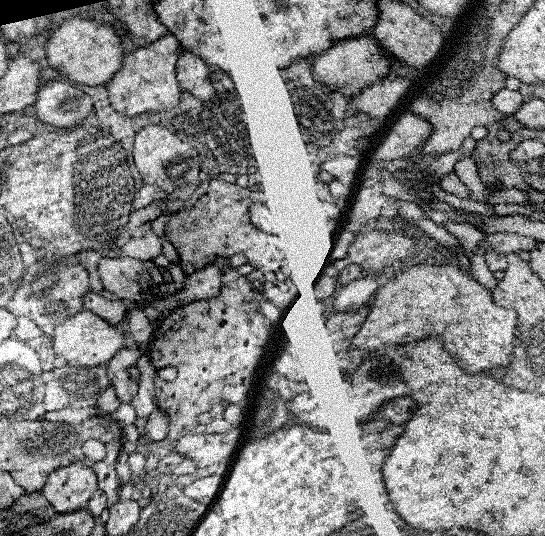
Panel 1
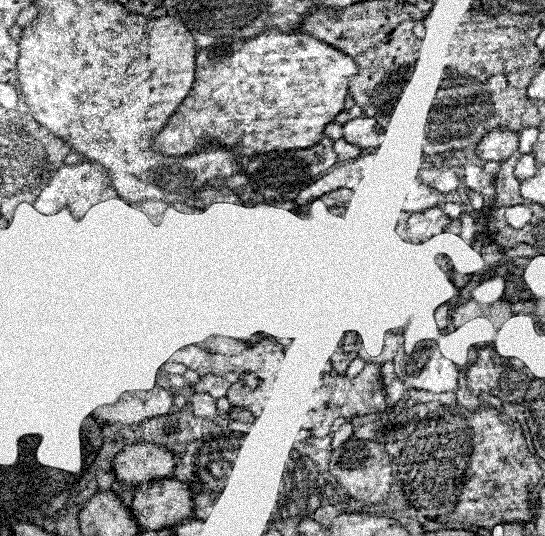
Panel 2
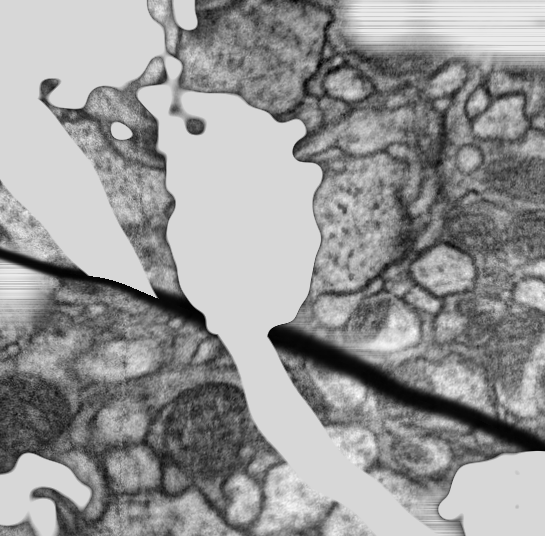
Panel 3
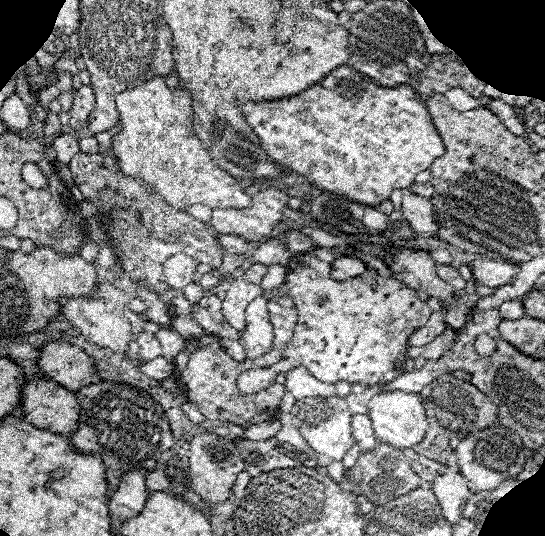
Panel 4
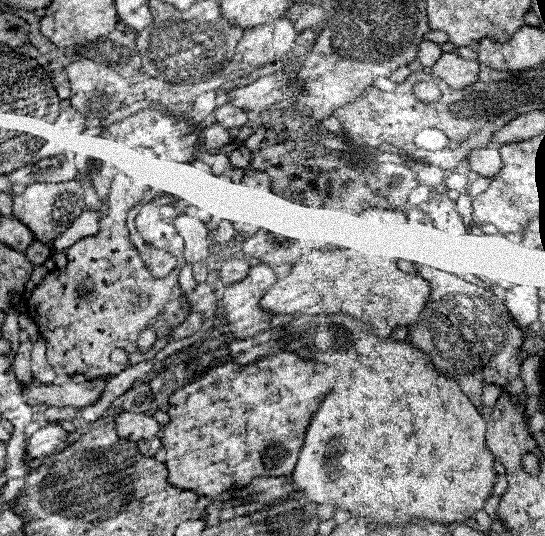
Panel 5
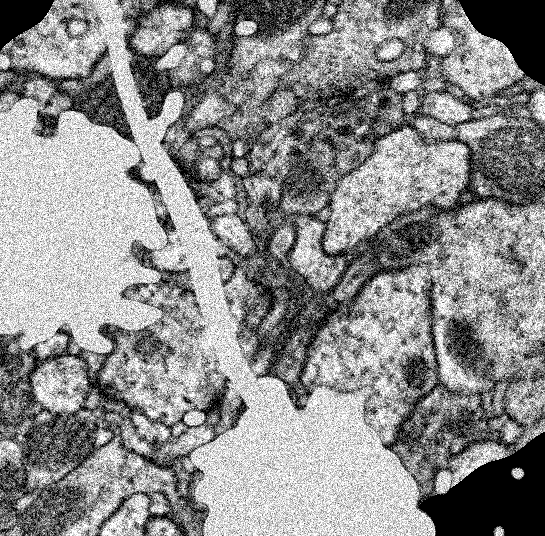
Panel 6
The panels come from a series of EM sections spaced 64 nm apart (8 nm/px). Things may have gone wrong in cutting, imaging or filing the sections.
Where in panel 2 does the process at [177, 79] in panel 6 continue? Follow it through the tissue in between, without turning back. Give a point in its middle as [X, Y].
[141, 464]

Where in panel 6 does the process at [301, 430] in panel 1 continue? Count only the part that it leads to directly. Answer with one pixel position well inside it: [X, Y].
[370, 362]

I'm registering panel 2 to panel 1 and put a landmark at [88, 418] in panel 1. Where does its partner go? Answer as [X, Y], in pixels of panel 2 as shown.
[510, 247]

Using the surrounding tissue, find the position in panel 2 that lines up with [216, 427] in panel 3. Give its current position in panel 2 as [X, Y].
[286, 478]

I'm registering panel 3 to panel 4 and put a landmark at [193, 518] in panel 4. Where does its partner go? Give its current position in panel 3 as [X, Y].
[348, 431]

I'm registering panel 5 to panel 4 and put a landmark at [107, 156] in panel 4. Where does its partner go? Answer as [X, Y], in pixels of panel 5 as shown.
[397, 204]

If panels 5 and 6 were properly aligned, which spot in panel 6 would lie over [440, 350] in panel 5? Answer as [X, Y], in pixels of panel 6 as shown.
[508, 187]

